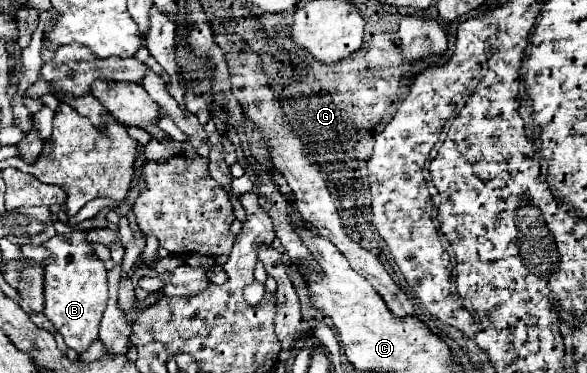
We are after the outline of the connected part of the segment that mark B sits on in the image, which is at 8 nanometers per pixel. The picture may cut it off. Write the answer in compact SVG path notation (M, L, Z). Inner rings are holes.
M72 230L70 234L56 234L50 238L44 248L52 258L42 260L44 270L44 314L64 336L68 348L86 352L88 346L96 340L102 314L108 304L108 284L106 284L106 266L94 254L92 244L86 240L88 230Z

